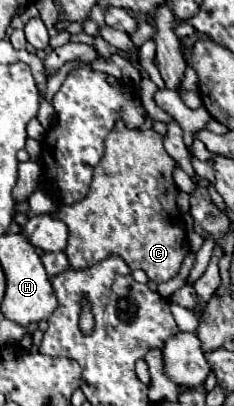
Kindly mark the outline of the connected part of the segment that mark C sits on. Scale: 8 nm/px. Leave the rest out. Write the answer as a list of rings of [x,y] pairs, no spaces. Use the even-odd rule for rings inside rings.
[[[117,125],[105,141],[105,157],[95,169],[87,197],[61,207],[57,213],[69,229],[65,247],[69,269],[81,271],[109,253],[117,253],[131,269],[143,269],[155,283],[173,279],[189,253],[185,223],[175,203],[173,167],[175,161],[167,155],[161,135],[153,129],[139,131]]]

